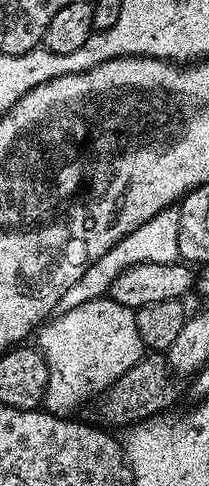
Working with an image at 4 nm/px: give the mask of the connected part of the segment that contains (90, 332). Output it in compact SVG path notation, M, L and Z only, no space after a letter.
M169 208L158 212L146 224L134 228L106 256L102 256L94 264L88 266L88 271L82 275L70 288L66 288L64 302L84 302L65 314L57 313L51 320L45 321L39 327L40 342L38 349L46 360L48 379L46 380L46 396L44 406L48 413L61 416L71 415L71 410L79 408L83 402L92 397L103 395L108 387L114 385L123 376L125 367L112 366L112 310L111 301L92 302L95 298L104 298L110 284L126 268L134 264L170 264L180 258L178 252L178 220L179 209Z

